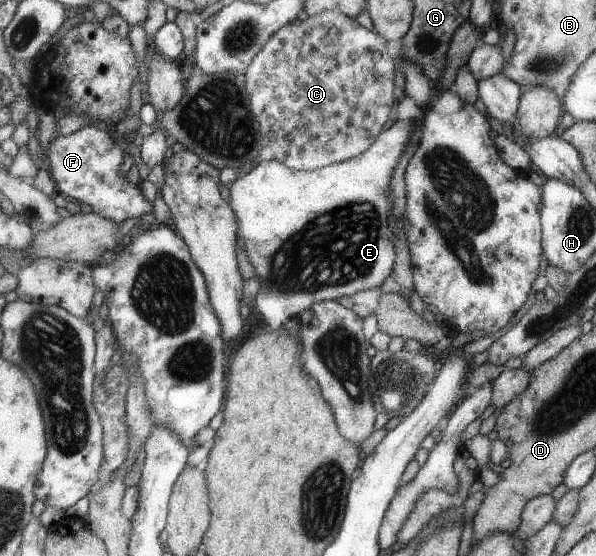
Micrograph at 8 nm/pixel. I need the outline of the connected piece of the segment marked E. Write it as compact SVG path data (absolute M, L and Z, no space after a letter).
M400 120L394 122L389 128L386 128L376 136L372 144L369 145L360 155L350 159L328 164L327 166L313 169L312 171L297 171L281 164L281 161L270 159L268 161L253 162L249 173L237 178L227 188L227 199L232 204L233 212L237 215L238 236L245 246L248 260L255 271L254 277L260 278L261 285L259 291L253 300L254 308L263 316L268 330L278 330L280 326L288 319L299 315L301 311L312 306L319 301L336 300L339 296L351 296L356 292L373 288L381 285L388 274L392 272L393 265L393 243L391 242L391 228L387 224L389 220L389 208L391 208L391 198L387 196L389 192L389 180L392 180L394 169L397 168L398 161L409 144L410 137L414 132L412 128L413 120Z

